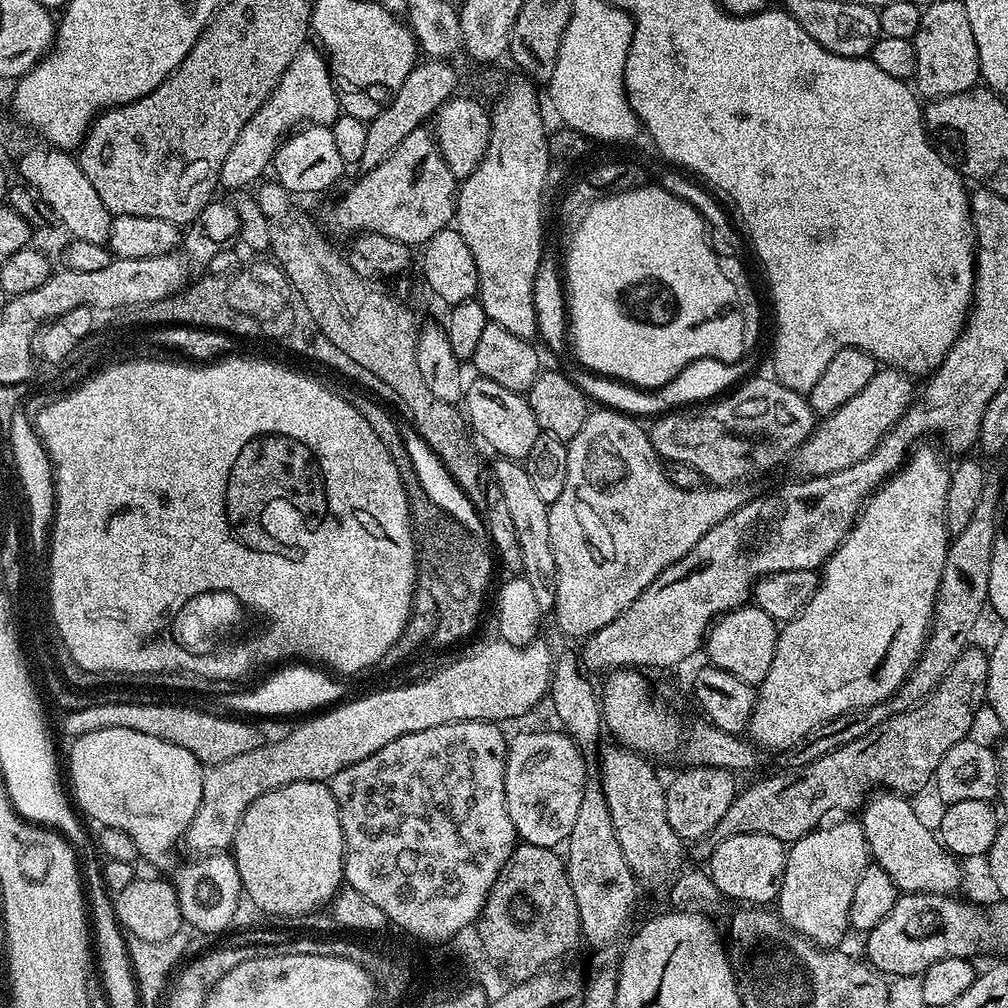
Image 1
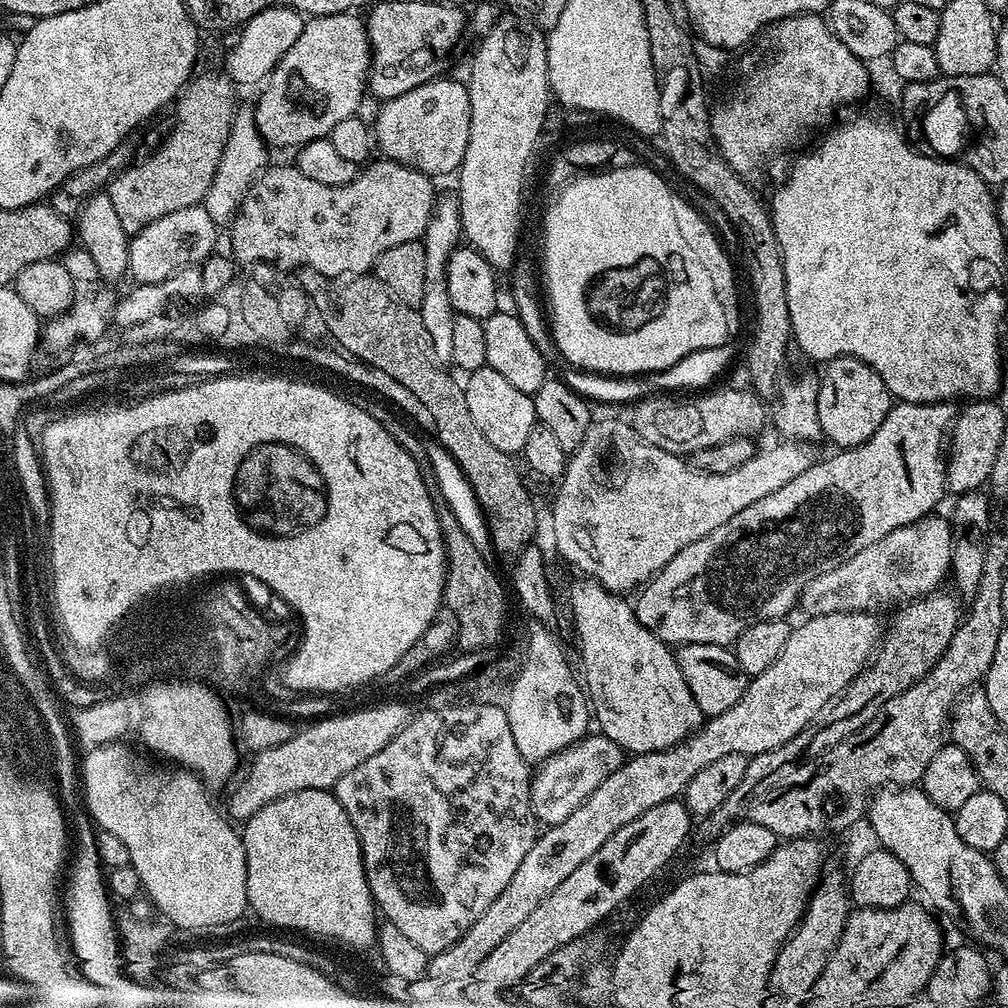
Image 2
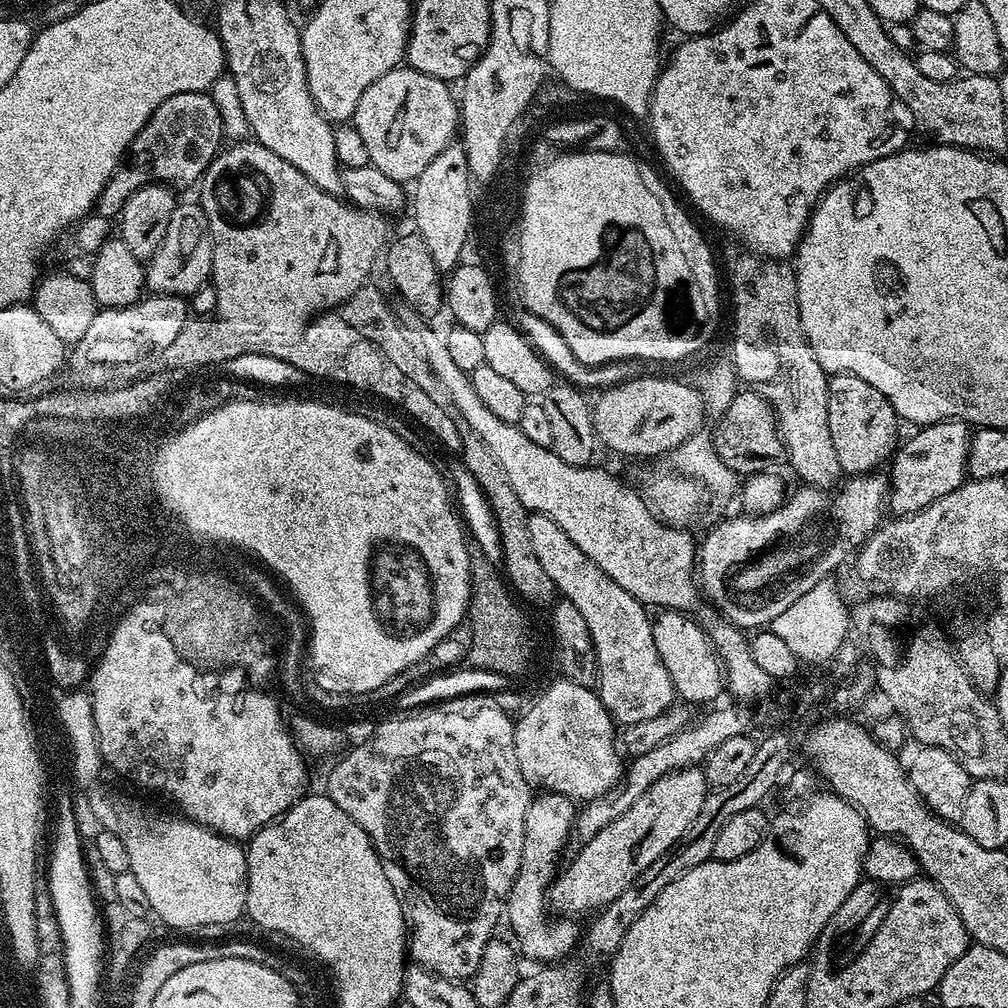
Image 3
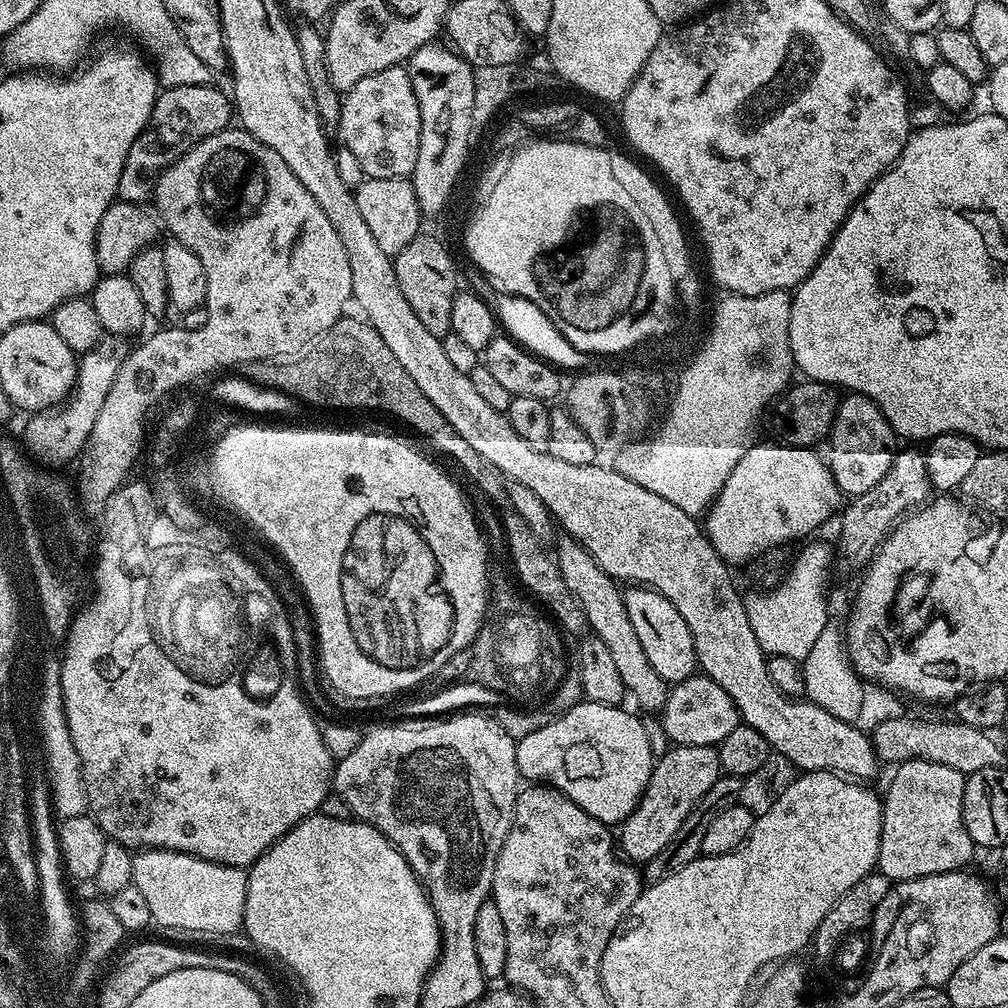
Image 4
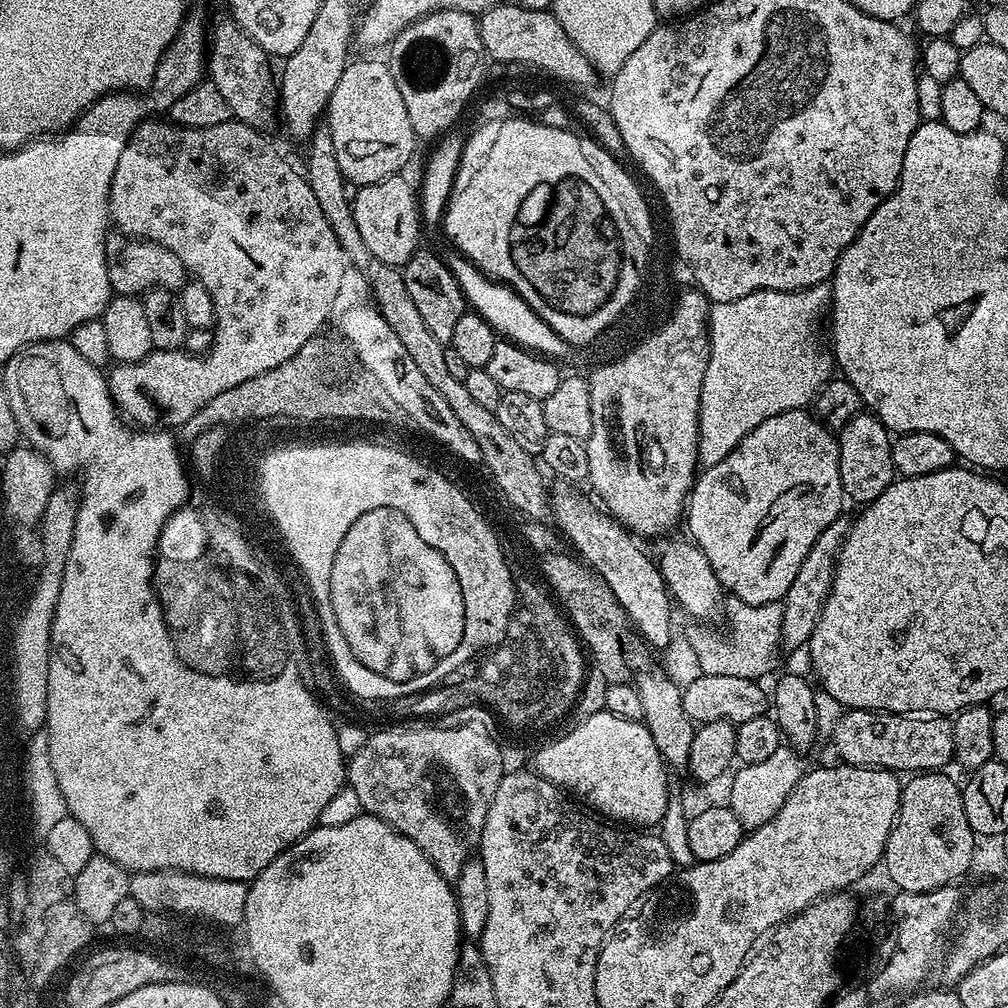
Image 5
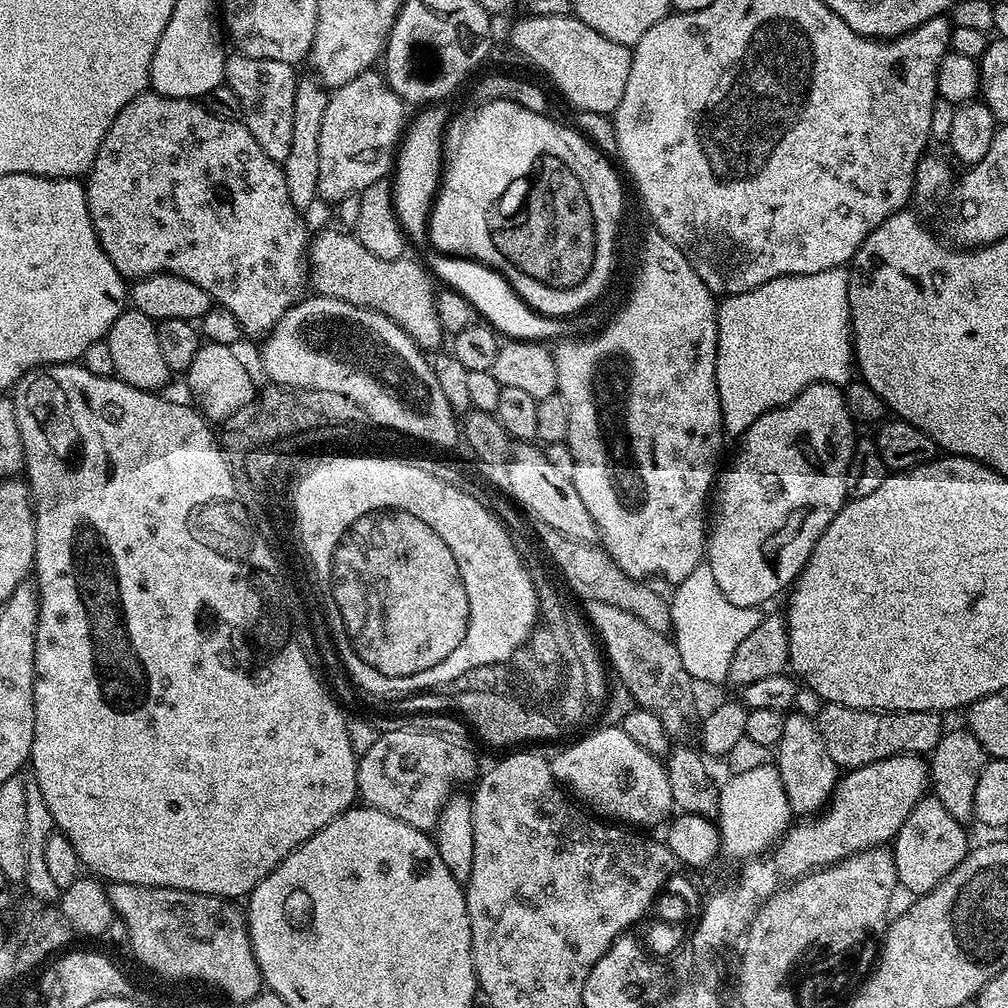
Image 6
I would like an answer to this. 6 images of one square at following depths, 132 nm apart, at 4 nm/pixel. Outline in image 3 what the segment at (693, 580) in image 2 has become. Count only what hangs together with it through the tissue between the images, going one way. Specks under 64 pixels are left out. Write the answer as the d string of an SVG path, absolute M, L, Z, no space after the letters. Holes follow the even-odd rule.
M869 474L867 476L854 476L843 481L839 490L832 491L822 488L810 488L807 486L797 487L797 492L787 497L780 507L775 508L773 512L765 512L763 514L739 514L733 520L724 520L721 524L716 524L708 532L708 537L698 544L698 584L702 589L705 597L712 599L712 604L721 612L723 619L727 623L735 624L737 628L745 630L760 630L765 626L771 625L774 618L778 618L778 614L782 614L782 610L788 609L798 598L802 598L802 594L806 594L806 590L814 590L814 586L818 586L818 582L829 579L833 574L832 571L843 562L844 559L851 557L857 551L859 545L863 544L882 523L884 508L886 512L886 497L888 495L890 484L887 479L884 480L880 474Z

